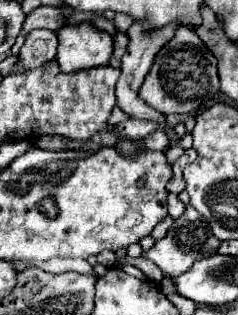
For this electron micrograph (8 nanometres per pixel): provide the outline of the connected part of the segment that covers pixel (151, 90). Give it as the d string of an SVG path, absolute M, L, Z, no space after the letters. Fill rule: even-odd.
M181 26L155 56L151 72L145 76L145 82L139 88L139 98L157 112L163 112L167 116L197 110L201 104L209 102L215 92L219 92L215 56L211 56L211 50L205 48L203 40L199 40L193 28Z

